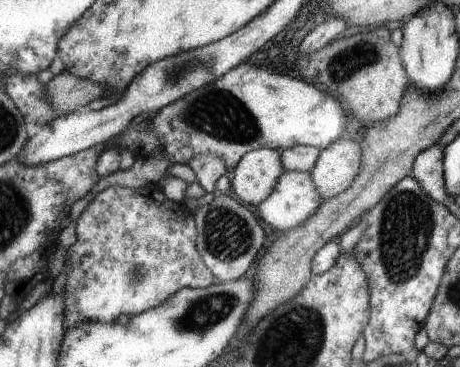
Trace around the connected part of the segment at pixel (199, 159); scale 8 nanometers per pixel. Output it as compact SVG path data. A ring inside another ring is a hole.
M212 154L196 156L189 165L195 172L196 182L208 193L217 194L218 181L224 175L230 176L227 163Z

